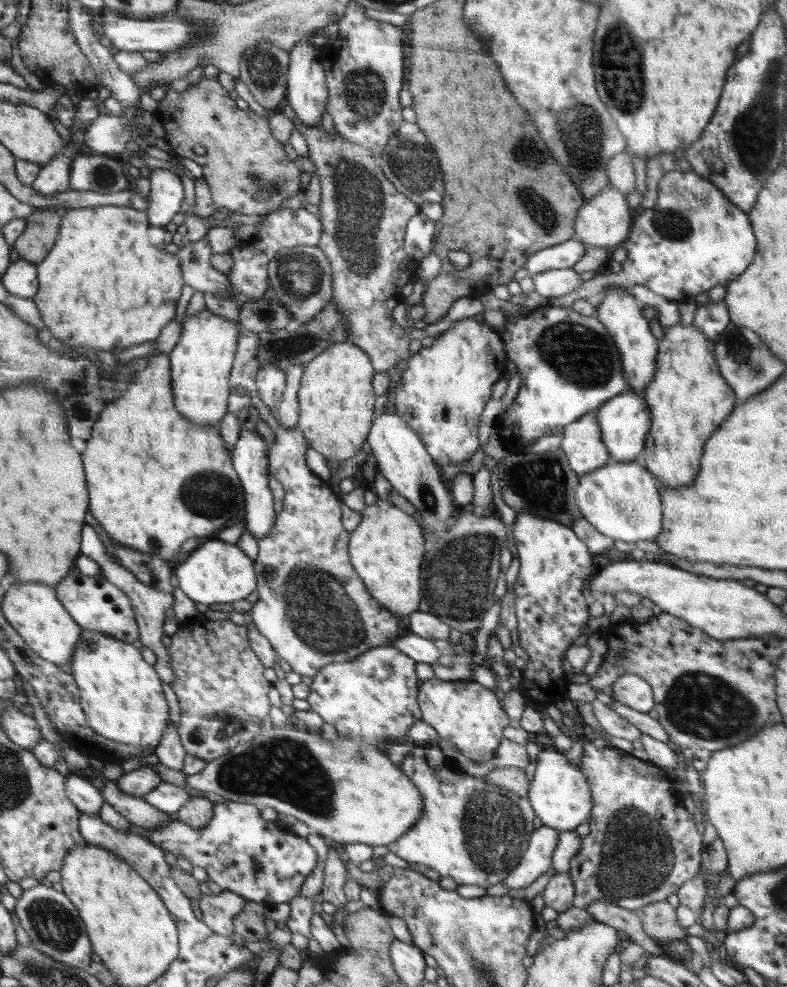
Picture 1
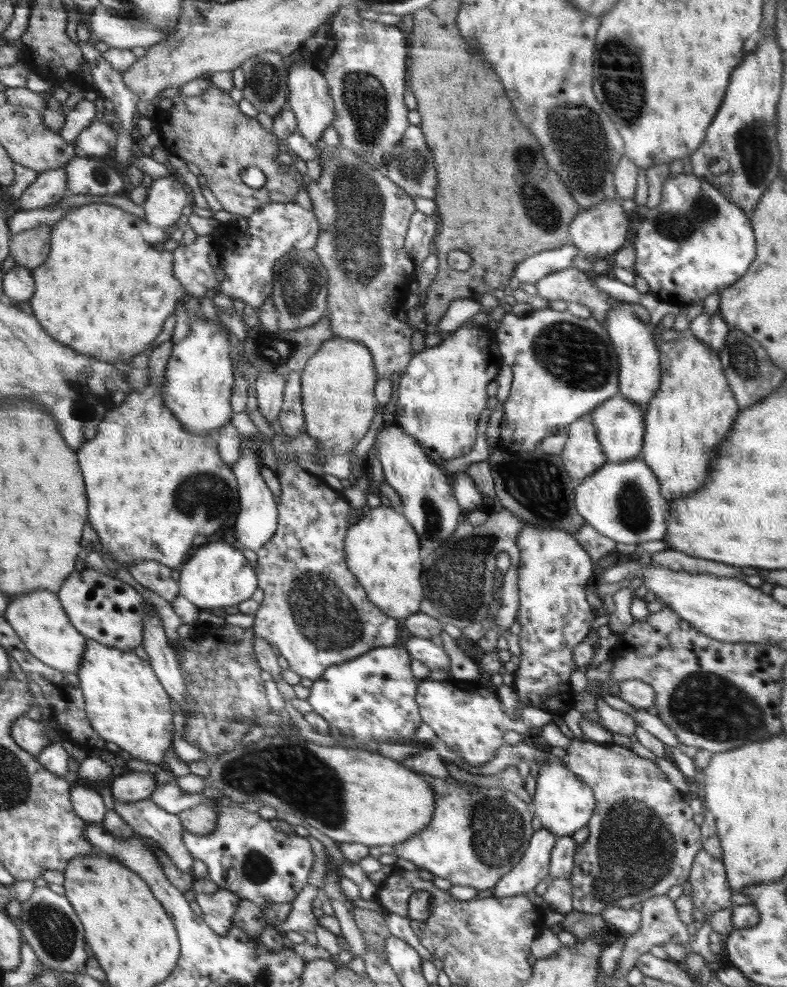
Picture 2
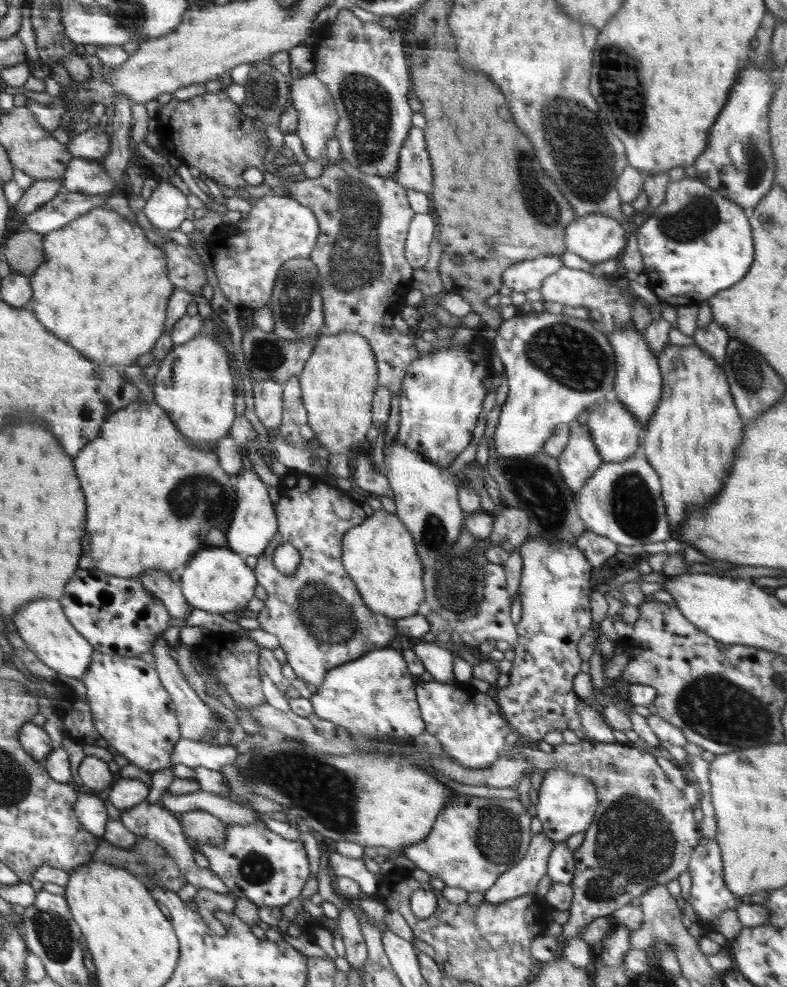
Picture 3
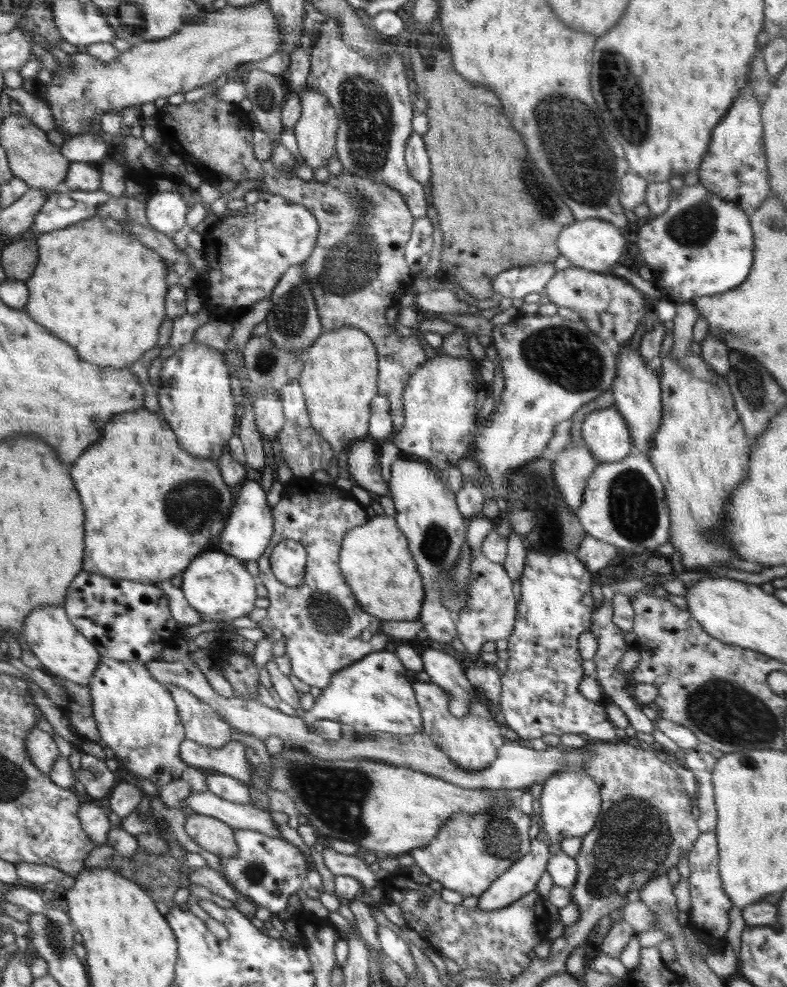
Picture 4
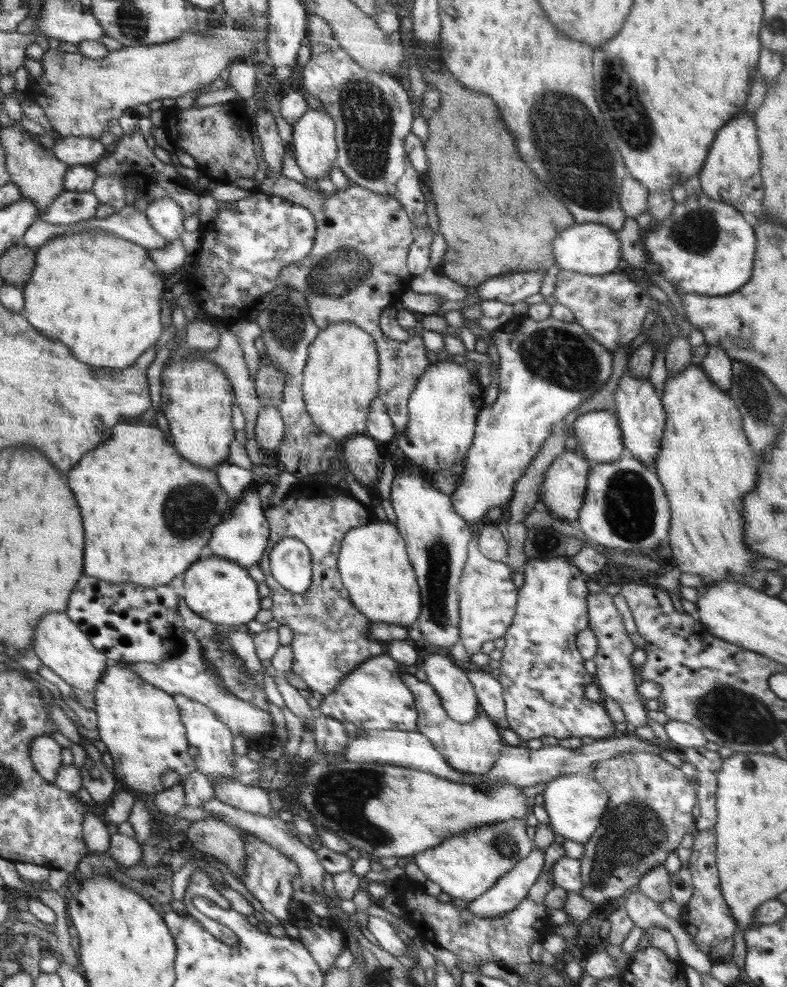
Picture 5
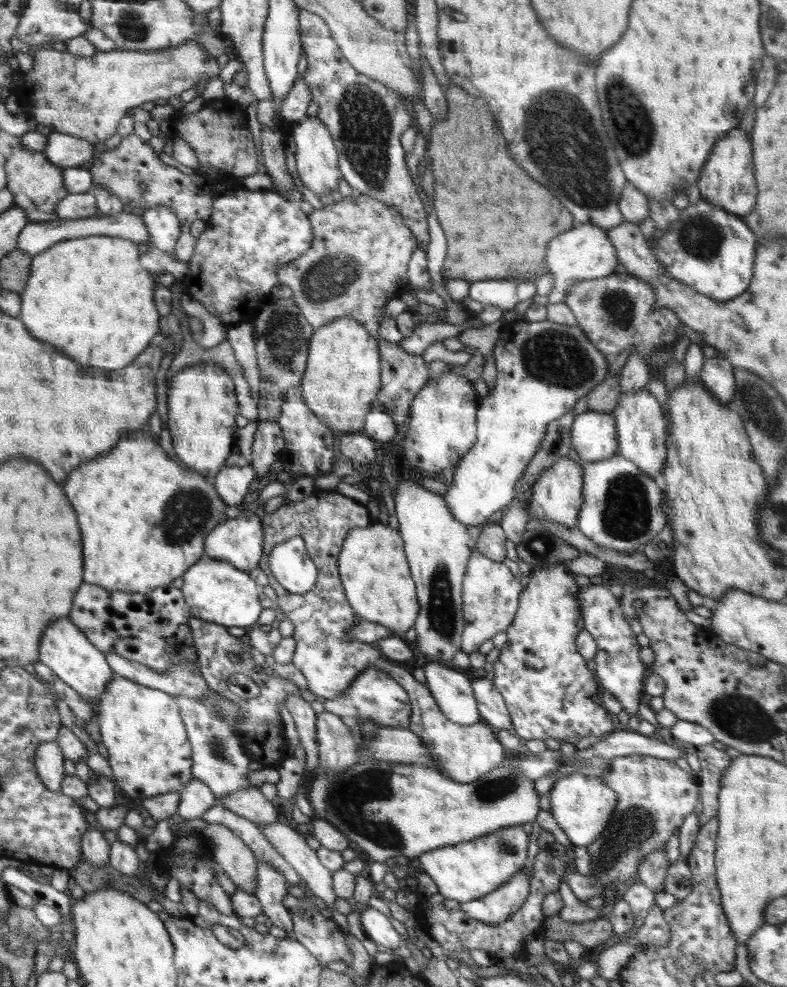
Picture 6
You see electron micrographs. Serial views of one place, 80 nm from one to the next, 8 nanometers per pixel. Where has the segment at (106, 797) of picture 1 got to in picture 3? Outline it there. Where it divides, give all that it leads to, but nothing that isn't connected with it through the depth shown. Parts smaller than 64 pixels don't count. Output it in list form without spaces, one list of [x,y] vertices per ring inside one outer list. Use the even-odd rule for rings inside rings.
[[[145,800],[126,811],[122,811],[120,821],[130,833],[138,836],[139,839],[148,839],[157,842],[158,846],[166,850],[170,858],[173,858],[174,862],[177,862],[177,866],[190,884],[198,886],[199,888],[214,890],[220,894],[229,894],[226,885],[216,876],[216,873],[210,869],[199,868],[195,864],[194,852],[187,844],[182,826],[172,812],[168,812],[168,810],[162,808],[158,803],[150,804]]]

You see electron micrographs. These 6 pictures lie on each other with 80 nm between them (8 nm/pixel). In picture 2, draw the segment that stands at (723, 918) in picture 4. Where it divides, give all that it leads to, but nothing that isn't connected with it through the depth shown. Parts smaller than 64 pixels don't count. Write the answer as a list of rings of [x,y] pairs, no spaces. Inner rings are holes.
[[[700,850],[694,858],[694,866],[689,873],[691,898],[694,908],[705,915],[714,914],[721,908],[733,908],[732,889],[727,883],[723,862]]]

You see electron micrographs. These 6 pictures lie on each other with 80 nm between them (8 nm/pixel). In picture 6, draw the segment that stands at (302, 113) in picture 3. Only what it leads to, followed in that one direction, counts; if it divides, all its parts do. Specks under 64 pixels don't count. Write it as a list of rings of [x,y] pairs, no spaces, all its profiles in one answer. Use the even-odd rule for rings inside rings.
[[[315,116],[298,121],[298,125],[292,126],[289,133],[294,137],[294,144],[296,144],[296,172],[300,180],[298,185],[303,184],[318,197],[320,194],[331,194],[331,190],[338,188],[340,178],[340,172],[338,172],[340,154],[332,131]]]

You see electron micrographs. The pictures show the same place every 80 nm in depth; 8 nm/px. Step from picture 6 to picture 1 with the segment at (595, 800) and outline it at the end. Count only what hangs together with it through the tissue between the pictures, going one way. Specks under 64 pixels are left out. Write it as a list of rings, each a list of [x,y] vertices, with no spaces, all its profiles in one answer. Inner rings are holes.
[[[555,747],[539,752],[535,775],[529,782],[527,798],[542,821],[542,825],[560,832],[574,831],[592,817],[592,788],[579,768]]]

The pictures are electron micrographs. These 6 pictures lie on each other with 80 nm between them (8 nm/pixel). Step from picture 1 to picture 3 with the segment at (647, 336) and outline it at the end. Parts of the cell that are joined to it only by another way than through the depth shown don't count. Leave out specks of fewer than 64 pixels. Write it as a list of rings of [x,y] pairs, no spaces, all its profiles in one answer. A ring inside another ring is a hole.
[[[622,326],[622,329],[616,329],[610,335],[610,342],[617,359],[617,384],[614,386],[613,399],[619,399],[641,424],[646,422],[648,425],[651,416],[657,412],[657,405],[661,402],[660,390],[664,389],[664,380],[660,378],[656,354],[650,351],[644,334],[638,333],[635,326]]]

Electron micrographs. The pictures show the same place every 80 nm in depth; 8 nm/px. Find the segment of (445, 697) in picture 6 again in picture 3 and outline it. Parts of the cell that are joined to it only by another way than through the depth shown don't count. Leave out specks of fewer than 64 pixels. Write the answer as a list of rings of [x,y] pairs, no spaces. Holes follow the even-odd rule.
[[[427,640],[414,645],[412,650],[419,661],[423,662],[425,669],[432,674],[432,678],[446,684],[460,684],[454,677],[454,655],[448,650]]]

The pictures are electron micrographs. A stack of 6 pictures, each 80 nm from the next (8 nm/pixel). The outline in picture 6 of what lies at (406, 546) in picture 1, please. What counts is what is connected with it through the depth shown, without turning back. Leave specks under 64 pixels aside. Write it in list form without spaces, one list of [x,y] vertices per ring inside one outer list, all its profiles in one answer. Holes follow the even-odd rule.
[[[372,521],[372,526],[365,526],[364,528],[354,529],[354,534],[350,534],[350,538],[346,539],[346,550],[341,550],[341,554],[338,557],[337,565],[340,567],[341,582],[346,582],[345,594],[350,594],[350,605],[353,607],[353,610],[356,611],[358,615],[361,615],[361,618],[367,620],[368,622],[374,622],[389,628],[396,637],[405,637],[404,632],[410,631],[410,628],[414,626],[414,620],[417,620],[416,616],[420,614],[420,600],[417,598],[417,588],[414,588],[414,582],[410,578],[410,571],[408,570],[408,563],[406,562],[406,557],[404,556],[404,539],[398,535],[399,530],[392,530],[389,526],[384,526],[384,524],[375,524]]]

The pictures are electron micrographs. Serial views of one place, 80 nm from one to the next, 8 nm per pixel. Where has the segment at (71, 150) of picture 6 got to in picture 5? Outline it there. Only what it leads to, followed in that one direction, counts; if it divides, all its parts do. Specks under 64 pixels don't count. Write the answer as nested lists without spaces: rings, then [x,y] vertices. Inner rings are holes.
[[[61,135],[56,137],[55,145],[51,149],[60,162],[69,166],[91,165],[105,156],[104,145],[105,140],[102,139]]]

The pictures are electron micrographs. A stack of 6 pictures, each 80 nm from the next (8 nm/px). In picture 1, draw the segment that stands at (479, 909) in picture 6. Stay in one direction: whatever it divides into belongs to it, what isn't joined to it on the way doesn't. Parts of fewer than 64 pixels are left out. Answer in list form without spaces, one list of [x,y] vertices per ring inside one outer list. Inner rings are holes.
[[[538,828],[533,838],[529,839],[529,849],[525,851],[521,863],[500,882],[500,886],[516,890],[530,886],[539,876],[552,868],[553,856],[560,838],[561,832],[554,828]]]

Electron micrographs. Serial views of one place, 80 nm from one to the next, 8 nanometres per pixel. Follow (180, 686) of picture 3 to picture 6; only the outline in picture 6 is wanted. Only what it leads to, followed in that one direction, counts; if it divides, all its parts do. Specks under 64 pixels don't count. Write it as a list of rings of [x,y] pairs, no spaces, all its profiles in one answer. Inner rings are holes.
[[[177,696],[177,702],[180,705],[185,729],[188,731],[189,742],[192,744],[192,775],[210,787],[216,797],[216,804],[220,804],[220,799],[224,795],[230,795],[238,791],[238,788],[252,787],[247,777],[254,767],[252,758],[241,746],[231,726],[224,722],[216,711],[206,708],[197,698]]]

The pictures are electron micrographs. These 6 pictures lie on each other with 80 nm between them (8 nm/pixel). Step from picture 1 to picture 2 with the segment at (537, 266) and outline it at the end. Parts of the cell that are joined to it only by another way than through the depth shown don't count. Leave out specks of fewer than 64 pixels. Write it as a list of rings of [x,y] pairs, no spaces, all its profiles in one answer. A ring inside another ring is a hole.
[[[571,243],[562,248],[542,251],[518,264],[512,281],[515,285],[519,285],[521,282],[536,283],[554,271],[574,266],[573,260],[577,254],[580,254],[580,250]]]

